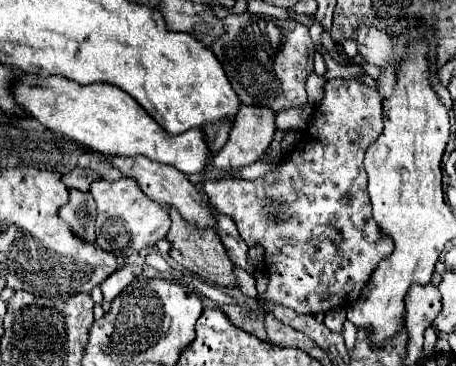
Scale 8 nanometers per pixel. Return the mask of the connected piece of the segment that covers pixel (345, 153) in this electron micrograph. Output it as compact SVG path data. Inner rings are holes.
M335 78L327 80L325 96L315 108L311 126L305 130L297 146L283 154L277 168L257 180L225 178L207 180L203 184L209 202L217 212L235 220L245 244L261 246L265 252L265 274L269 278L263 302L273 302L291 308L299 314L319 314L333 308L345 308L353 302L377 264L393 252L389 238L381 236L377 222L371 216L371 200L367 194L367 174L363 154L371 142L383 132L381 96L357 80Z

